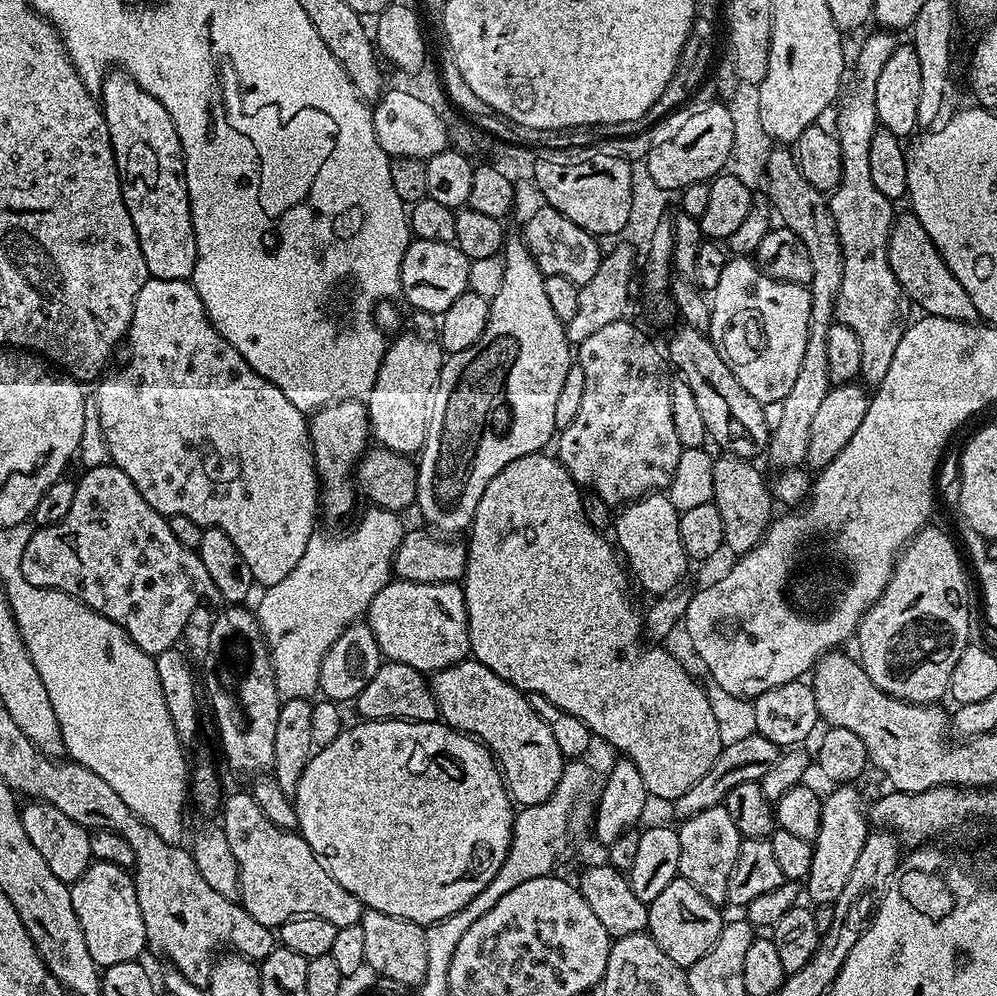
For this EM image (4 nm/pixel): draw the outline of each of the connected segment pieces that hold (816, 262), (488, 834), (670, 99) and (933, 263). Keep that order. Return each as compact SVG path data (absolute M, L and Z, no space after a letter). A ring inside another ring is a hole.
M788 146L773 147L766 168L767 199L775 215L780 215L779 223L798 234L798 238L802 238L802 246L806 246L810 253L812 271L812 277L806 285L810 294L810 326L806 338L806 354L802 354L802 366L798 370L798 378L794 378L794 386L790 386L790 394L786 394L786 398L779 405L780 417L777 420L775 417L766 449L766 460L769 460L776 470L783 470L800 468L807 461L814 417L826 394L834 387L830 378L830 361L826 355L826 338L836 315L836 295L842 286L844 259L836 223L831 210L828 209L825 193L814 190L814 186L810 186L810 182L802 178L793 149Z
M364 720L356 723L360 724L353 728L345 727L334 738L334 742L330 742L330 746L313 751L306 770L302 770L302 778L298 780L294 797L299 834L310 846L310 850L314 850L314 854L324 861L328 873L346 890L350 890L350 894L357 896L365 909L382 910L382 914L406 918L415 924L433 924L462 910L462 906L466 906L474 894L486 890L494 874L498 874L502 862L506 862L512 845L514 801L504 784L495 756L477 737L469 736L467 732L459 732L436 720Z
M703 14L697 15L696 21L692 24L690 34L684 43L684 49L680 55L680 61L662 98L642 114L642 118L634 118L634 122L618 122L617 124L591 124L590 126L566 126L558 130L538 130L534 126L522 126L502 114L498 114L470 86L466 86L466 78L458 70L458 66L451 62L445 62L440 68L440 76L444 79L444 88L448 91L448 100L477 128L504 144L513 144L516 148L544 148L540 150L588 150L593 146L608 146L611 140L628 140L631 136L640 136L647 128L655 126L659 120L664 120L679 104L684 104L700 88L704 79L709 79L710 69L713 67L712 55L716 52L716 27L717 25L710 18ZM552 148L552 149L548 149ZM560 148L560 149L556 149Z
M904 210L901 216L899 213L892 221L888 257L890 270L894 270L894 278L898 278L898 286L902 286L915 307L917 304L921 308L921 313L969 322L977 319L976 307L974 302L970 302L970 294L962 290L962 282L958 282L950 266L946 266L938 246L934 246L930 234L926 234L926 226L922 226L922 222L918 222L918 218L910 210Z

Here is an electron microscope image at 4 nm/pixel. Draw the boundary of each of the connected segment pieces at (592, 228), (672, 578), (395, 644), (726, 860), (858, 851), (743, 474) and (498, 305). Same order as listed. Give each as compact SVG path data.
M592 150L587 154L544 154L532 168L536 175L536 188L544 195L543 203L558 210L558 214L566 214L570 222L582 226L582 230L597 238L623 233L630 213L633 165L608 151L612 150Z
M667 494L643 496L641 500L633 500L621 507L619 512L615 539L635 583L637 580L646 591L652 592L653 597L681 587L685 583L684 575L688 572L690 561L682 546L682 534L678 534L680 513Z
M399 578L390 580L368 604L366 623L387 661L402 662L425 674L435 674L459 664L471 653L464 591L455 581L414 583Z
M724 806L702 810L702 814L694 814L694 818L683 821L678 828L679 879L690 882L690 886L694 886L694 890L711 904L727 905L730 874L734 874L734 862L738 862L741 839L734 818Z
M836 786L831 791L829 796L823 797L822 822L812 846L814 862L810 862L810 874L806 881L806 896L808 894L813 900L811 903L816 906L835 905L842 889L852 883L854 870L870 839L870 816L856 786Z
M727 454L717 457L712 463L714 470L713 503L722 515L725 549L741 556L760 544L774 519L774 497L768 482L749 459Z
M505 239L502 255L506 262L506 275L502 278L502 286L498 290L498 294L494 294L494 298L490 302L490 314L486 322L486 330L482 330L482 338L478 338L478 342L474 342L474 346L470 346L461 352L453 352L445 359L444 368L440 371L440 380L436 383L436 393L434 394L434 402L432 403L432 413L430 414L430 426L426 434L426 442L418 453L415 507L417 509L420 508L425 522L429 524L427 527L440 534L456 534L452 532L467 533L472 527L472 519L478 510L478 498L482 498L482 494L486 490L490 478L494 478L494 474L498 474L498 470L510 466L510 462L547 449L547 444L549 443L549 447L553 443L554 437L558 432L556 423L554 422L554 406L558 402L559 392L562 391L562 382L566 382L566 374L574 367L574 352L568 343L566 326L558 318L558 314L554 314L553 308L550 307L550 301L546 299L545 275L534 262L534 258L530 254L528 247L524 245L523 239Z

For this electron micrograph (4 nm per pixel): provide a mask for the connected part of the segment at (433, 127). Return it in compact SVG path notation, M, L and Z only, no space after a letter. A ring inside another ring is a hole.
M389 87L372 108L374 138L378 146L390 158L418 158L428 161L434 154L449 151L448 124L440 117L440 112L428 100L403 92L400 88Z

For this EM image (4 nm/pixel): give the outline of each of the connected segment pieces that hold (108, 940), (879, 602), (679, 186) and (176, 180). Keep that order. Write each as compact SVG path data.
M101 860L95 861L88 865L88 869L86 870L86 874L82 874L82 878L78 878L72 885L70 885L72 893L70 894L70 902L74 906L74 914L78 914L78 926L82 926L82 938L86 938L86 947L90 950L90 958L94 958L94 962L96 963L97 968L103 970L109 968L110 966L118 966L118 962L130 962L131 960L140 960L142 954L140 951L145 951L148 939L146 938L146 922L142 922L142 910L138 910L138 894L136 893L136 882L133 876L133 873L129 871L127 868L119 868L118 866L114 866L110 862L102 862Z
M932 527L921 528L915 538L904 545L886 590L868 607L854 637L854 644L860 647L860 665L870 674L870 682L874 682L878 690L911 704L936 704L949 695L954 666L958 666L958 658L969 648L968 635L972 632L968 576L964 573L965 561L960 561L961 549L942 529Z
M715 102L709 108L700 108L693 116L688 116L676 128L673 136L660 140L648 152L646 165L651 178L657 182L661 190L667 194L679 193L691 184L703 184L711 181L712 177L721 175L727 169L731 148L734 146L734 125L730 118L730 110L727 103Z
M112 70L105 76L98 93L98 103L104 110L106 126L110 130L122 198L130 214L130 222L134 222L138 246L142 246L142 258L146 258L149 277L153 280L191 281L196 265L196 235L186 190L184 151L174 118L170 118L166 106L162 106L154 94L142 90L142 86L138 86L138 82L134 82L134 78L130 78L130 74L123 70Z

